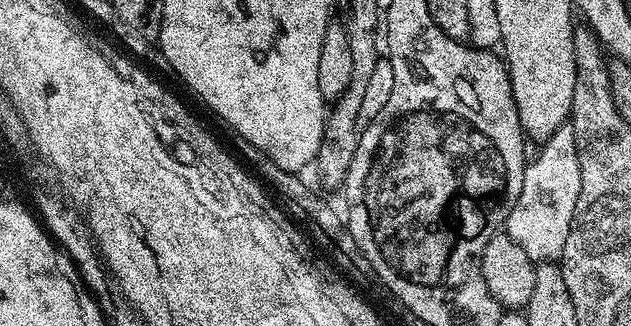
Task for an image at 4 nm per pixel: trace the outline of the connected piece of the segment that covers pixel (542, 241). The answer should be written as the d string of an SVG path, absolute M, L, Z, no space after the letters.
M567 122L546 140L524 170L520 198L508 214L504 225L507 236L535 262L554 262L561 257L564 242L576 214L576 198L580 198L580 158L576 154L576 134Z

